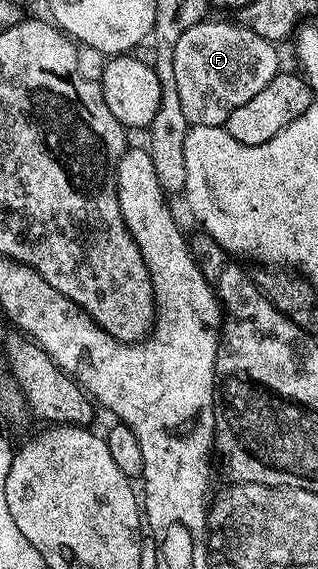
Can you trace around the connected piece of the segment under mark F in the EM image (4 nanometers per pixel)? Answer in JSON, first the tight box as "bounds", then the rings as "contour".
{"bounds":[173,19,281,126],"contour":[[[204,19],[198,21],[193,27],[189,27],[189,31],[185,31],[185,35],[181,35],[181,39],[177,39],[177,47],[173,51],[173,79],[177,79],[177,95],[181,95],[181,108],[185,110],[185,119],[188,126],[193,125],[221,125],[226,126],[229,115],[233,115],[233,111],[237,111],[237,107],[241,107],[241,103],[249,103],[249,99],[253,99],[253,95],[257,95],[257,91],[265,91],[265,87],[277,74],[281,71],[279,65],[279,53],[274,44],[265,39],[261,39],[261,35],[257,35],[257,31],[247,29],[244,25],[231,21],[211,21],[212,19]]]}

